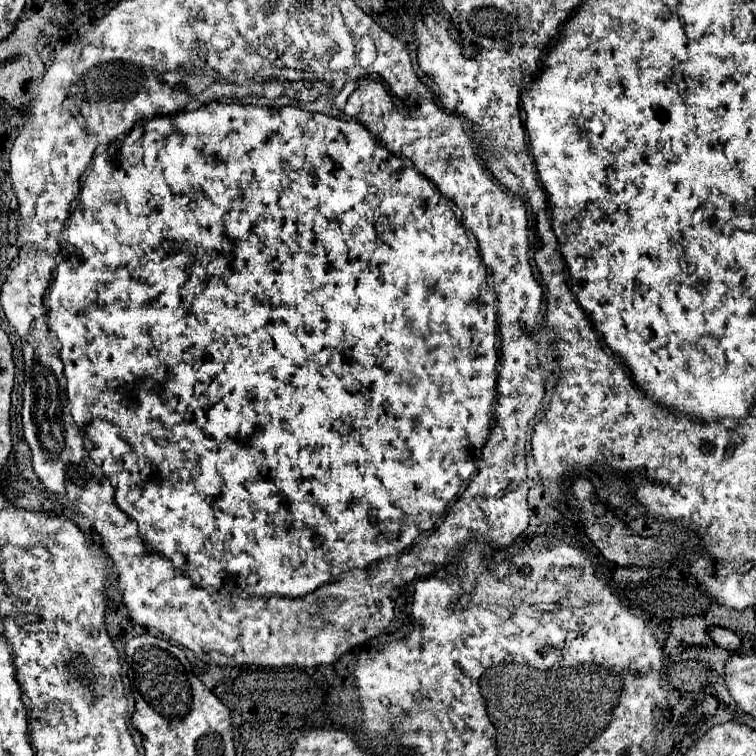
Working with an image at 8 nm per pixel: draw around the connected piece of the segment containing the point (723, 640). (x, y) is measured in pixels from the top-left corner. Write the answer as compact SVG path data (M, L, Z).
M708 627L708 635L722 649L728 649L728 651L740 649L740 637L734 631L728 631L724 627Z

